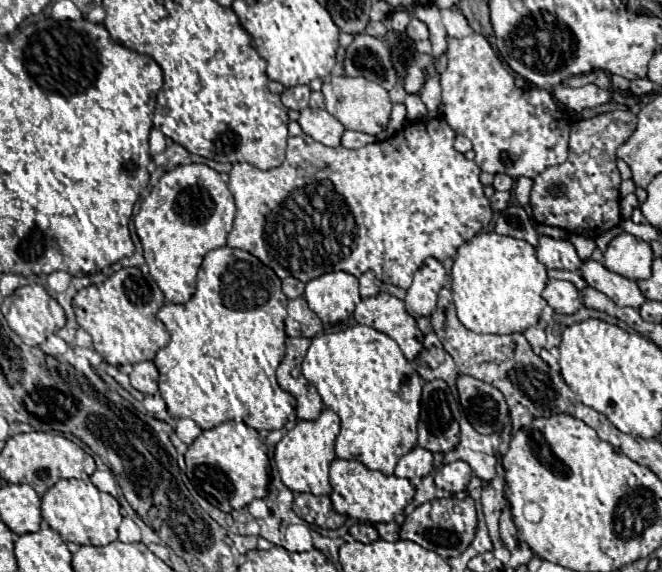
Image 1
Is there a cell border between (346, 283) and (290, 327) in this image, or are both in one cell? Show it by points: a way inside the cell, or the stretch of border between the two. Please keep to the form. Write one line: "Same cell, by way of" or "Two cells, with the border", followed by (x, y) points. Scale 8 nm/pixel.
Two cells, with the border (304, 297), (309, 308), (317, 314), (321, 319), (322, 325), (325, 326)

